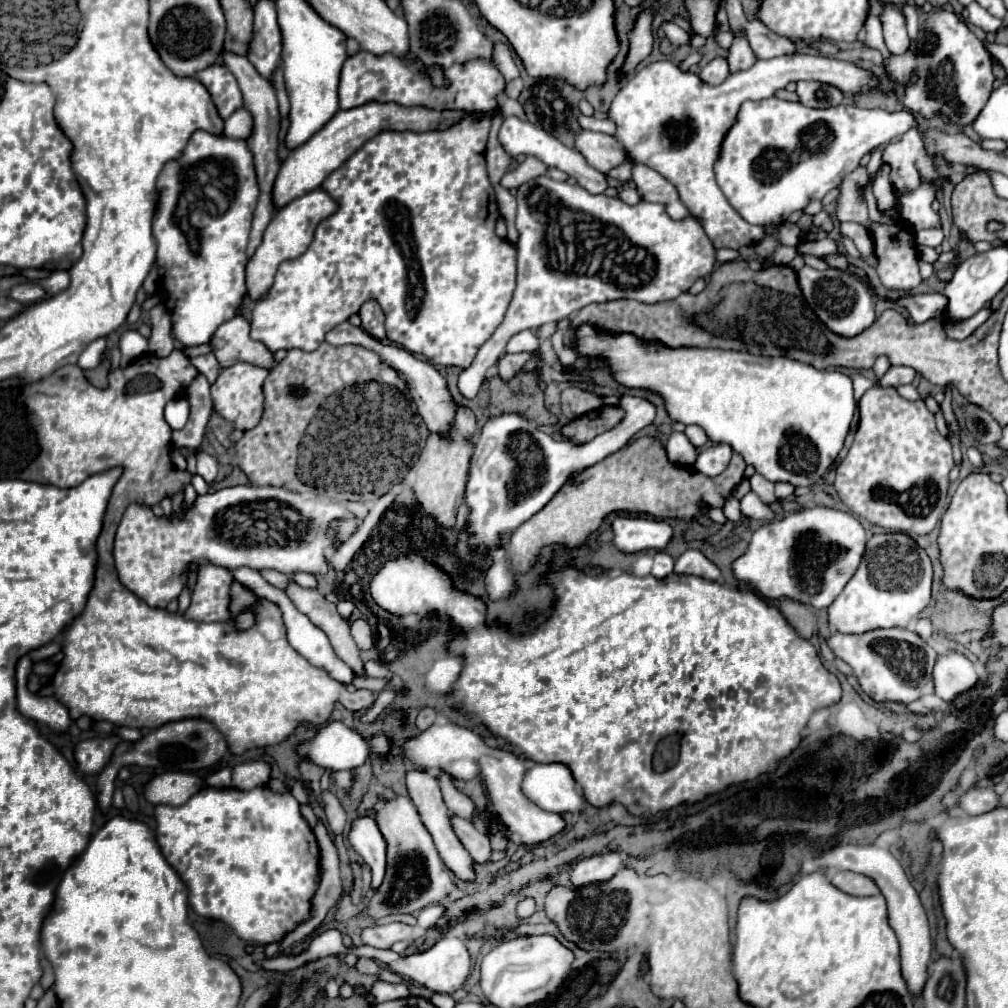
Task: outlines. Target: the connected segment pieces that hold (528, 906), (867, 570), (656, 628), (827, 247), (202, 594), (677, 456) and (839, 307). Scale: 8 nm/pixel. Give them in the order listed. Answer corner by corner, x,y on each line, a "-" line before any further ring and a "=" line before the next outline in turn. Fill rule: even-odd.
525,898
518,904
516,915
518,915
520,919
528,918
535,913
535,907
536,905
532,898
=
904,533
872,535
858,571
828,607
830,629
866,633
880,627
906,627
930,603
930,587
932,563
912,537
=
412,551
398,553
396,557
388,559
382,563
378,573
370,581
370,595
378,607
384,611
406,617
406,615
416,615
418,619
438,619
446,617
450,621
448,633
452,635
448,639
448,651
454,655
464,657
464,667
458,677
458,681
452,687
450,697
456,701
464,703
464,711
474,717
478,723
486,725
494,735
506,739
514,747
520,749
520,753
528,759
534,759
536,763
566,763
574,779
580,783
584,789
584,797
590,805
594,807
606,807
612,801
622,803
632,815
640,817
650,817
660,811
672,809
680,803
696,803
702,801
706,795
718,793
726,789
732,783
740,781
750,781
760,773
776,769
778,761
786,755
790,755
798,743
800,743
800,731
806,727
810,715
816,709
834,705
842,697
842,687
840,681
834,673
830,673
820,657
816,655
816,649
812,643
796,635
796,631
790,627
790,623
782,617
782,613
762,601
752,591
740,591
740,589
730,589
726,585
720,585
716,581
708,581
702,577
690,577
690,575
668,575
666,579
656,579
656,577
636,577
632,573
610,573
602,567
594,569
580,569
574,563
566,563
560,567
548,567
548,571
542,575
540,583
546,583
554,589
554,599
556,599
556,609
552,615
544,621
542,627
534,633
526,635
514,635
506,625
500,625
498,621
486,623
486,603
480,597
474,597
470,593
458,591
454,587
452,577
442,571
434,561
428,561
424,557
414,555
-
666,735
682,735
684,741
680,741
680,759
678,765
664,771
656,773
652,769
652,755
656,751
656,745
666,737
=
824,237
824,239
816,239
816,241
810,241
810,239
804,239
800,241
800,245
796,247
798,253
802,255
816,255
816,257
828,257
828,255
834,255
834,253
840,253
838,251
838,243
830,237
=
202,565
198,581
192,591
192,603
186,611
188,619
194,621
226,621
230,617
230,583
232,573
218,565
=
672,433
666,445
666,453
668,459
676,465
688,465
692,467
696,461
696,449
692,447
692,443
688,441
688,437
684,433
=
806,265
798,271
798,279
800,279
804,299
814,309
814,313
826,323
826,327
830,331
834,331
842,337
854,337
874,323
876,313
874,313
872,295
868,293
868,289
864,287
862,281
848,275
846,271
840,271
840,269
818,271
818,269
812,269

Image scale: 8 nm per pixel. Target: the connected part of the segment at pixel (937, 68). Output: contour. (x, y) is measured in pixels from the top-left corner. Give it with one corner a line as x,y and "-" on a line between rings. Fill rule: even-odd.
942,7
928,15
924,31
916,39
916,51
908,49
902,55
890,53
882,61
882,69
892,85
898,89
904,109
924,119
946,115
956,127
968,127
976,121
978,113
984,109
992,93
994,83
990,53
954,11
-
930,35
936,37
936,47
932,53
926,55
924,43
-
912,73
918,75
916,83
912,83

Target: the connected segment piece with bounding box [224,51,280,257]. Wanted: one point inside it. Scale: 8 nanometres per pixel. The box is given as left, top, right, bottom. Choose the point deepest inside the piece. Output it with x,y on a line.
259,98

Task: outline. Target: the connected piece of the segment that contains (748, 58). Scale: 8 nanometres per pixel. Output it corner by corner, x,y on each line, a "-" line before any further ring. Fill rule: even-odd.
744,31
734,33
734,41
732,41
730,49
728,49
730,71
736,73
736,71
742,71
742,69
748,69
750,65
754,65
754,61
756,61
756,55
750,49
750,43
746,39
746,33

